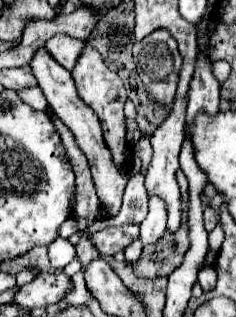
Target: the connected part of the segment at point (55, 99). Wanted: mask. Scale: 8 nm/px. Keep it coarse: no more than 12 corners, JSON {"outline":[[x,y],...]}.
{"outline":[[39,47],[29,63],[49,107],[89,159],[101,205],[117,215],[135,157],[117,169],[99,117]]}

